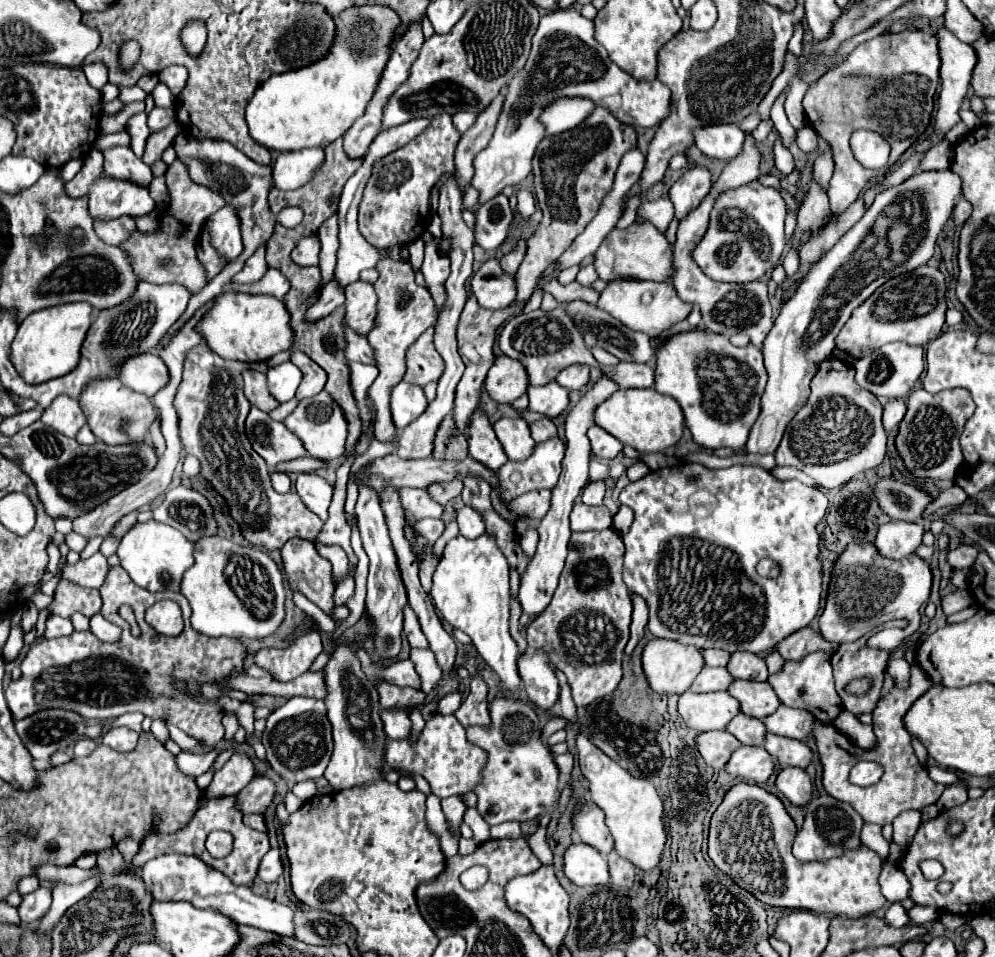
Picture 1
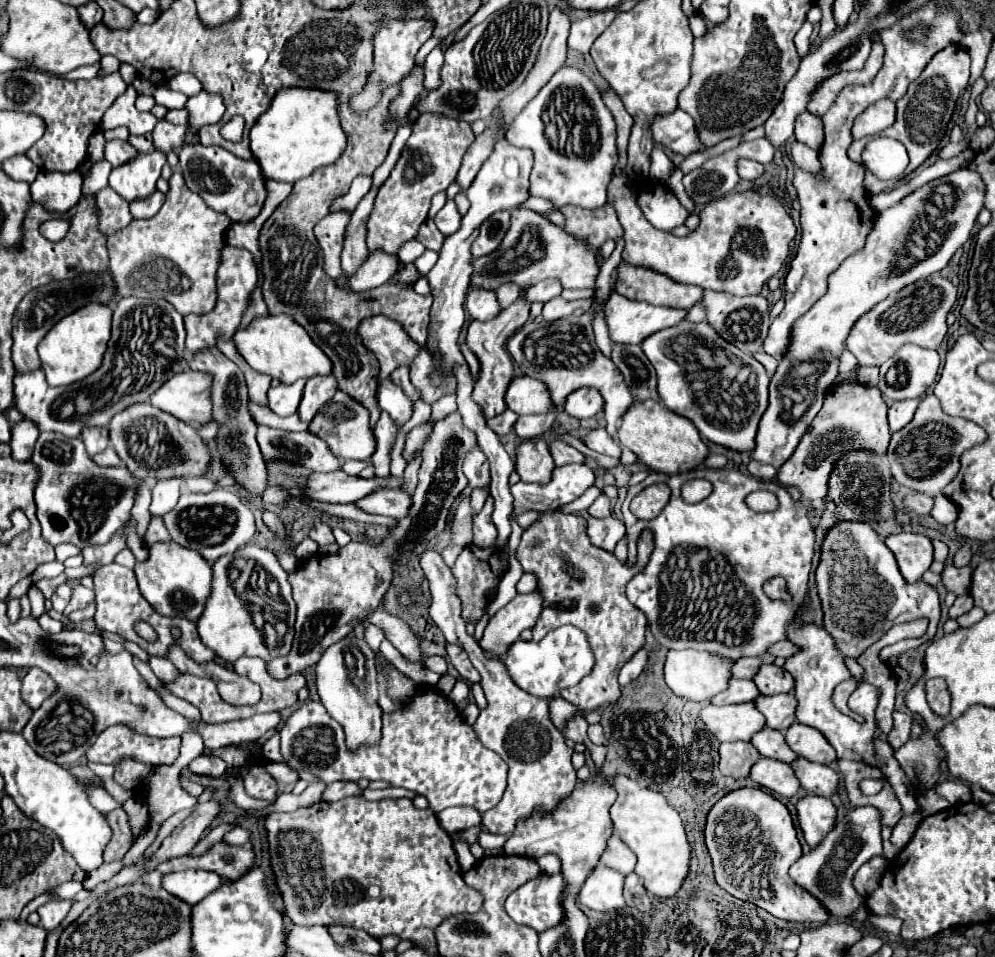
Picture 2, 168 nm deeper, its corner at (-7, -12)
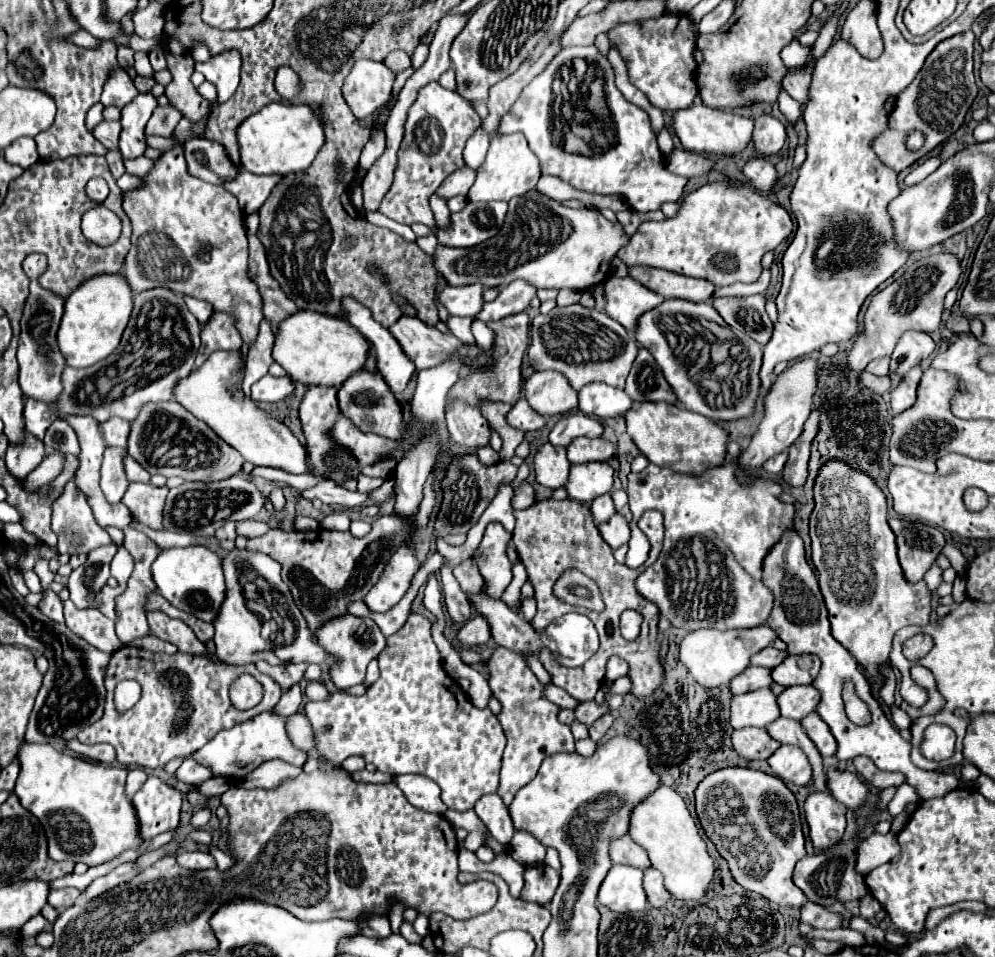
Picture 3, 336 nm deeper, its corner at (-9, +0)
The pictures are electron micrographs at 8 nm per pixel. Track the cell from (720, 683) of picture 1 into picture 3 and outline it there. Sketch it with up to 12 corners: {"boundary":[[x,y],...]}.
{"boundary":[[748,666],[730,682],[736,686],[770,686],[770,670]]}

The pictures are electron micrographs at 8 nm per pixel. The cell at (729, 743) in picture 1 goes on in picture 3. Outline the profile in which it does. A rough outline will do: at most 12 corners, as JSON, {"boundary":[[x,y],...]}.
{"boundary":[[764,728],[732,732],[746,760],[766,760],[780,744]]}

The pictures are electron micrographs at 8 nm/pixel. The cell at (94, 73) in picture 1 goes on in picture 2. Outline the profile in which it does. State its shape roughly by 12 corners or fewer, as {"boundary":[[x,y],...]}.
{"boundary":[[102,56],[100,76],[116,72],[120,60],[114,56]]}

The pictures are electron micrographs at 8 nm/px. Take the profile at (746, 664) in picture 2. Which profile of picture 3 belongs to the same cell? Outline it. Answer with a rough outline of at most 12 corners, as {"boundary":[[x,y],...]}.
{"boundary":[[766,646],[750,658],[752,666],[774,668],[788,652]]}

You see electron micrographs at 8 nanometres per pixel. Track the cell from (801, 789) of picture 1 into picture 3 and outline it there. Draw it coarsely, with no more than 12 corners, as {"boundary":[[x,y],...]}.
{"boundary":[[826,792],[806,798],[816,850],[834,846],[846,830],[846,806]]}

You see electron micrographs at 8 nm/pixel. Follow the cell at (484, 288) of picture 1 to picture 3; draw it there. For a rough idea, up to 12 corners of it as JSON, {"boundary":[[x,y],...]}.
{"boundary":[[482,284],[446,286],[440,302],[452,316],[476,316]]}

